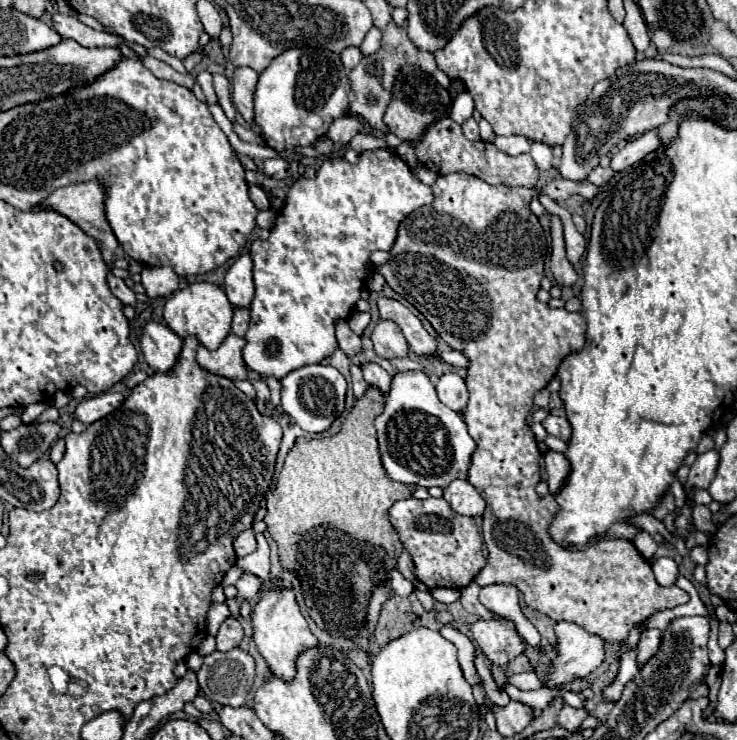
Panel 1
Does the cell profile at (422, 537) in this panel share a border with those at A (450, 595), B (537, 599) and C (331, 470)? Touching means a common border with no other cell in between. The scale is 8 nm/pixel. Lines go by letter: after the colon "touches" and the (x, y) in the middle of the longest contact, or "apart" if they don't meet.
A: touches (445, 587)
B: touches (485, 553)
C: touches (391, 521)

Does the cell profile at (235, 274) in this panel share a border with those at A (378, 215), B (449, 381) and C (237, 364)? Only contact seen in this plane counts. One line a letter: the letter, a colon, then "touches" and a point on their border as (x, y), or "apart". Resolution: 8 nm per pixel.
A: touches (252, 279)
B: apart
C: apart

